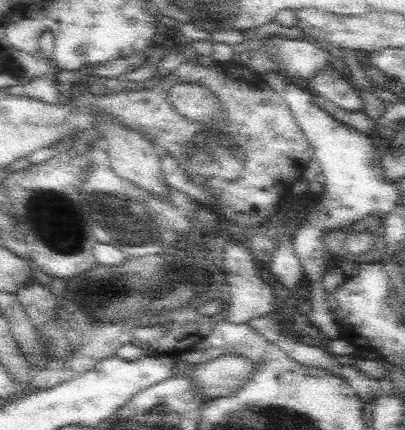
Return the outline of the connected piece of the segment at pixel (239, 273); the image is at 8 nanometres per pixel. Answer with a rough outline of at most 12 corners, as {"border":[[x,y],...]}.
{"border":[[242,242],[223,250],[226,319],[250,323],[276,307],[273,287]]}

